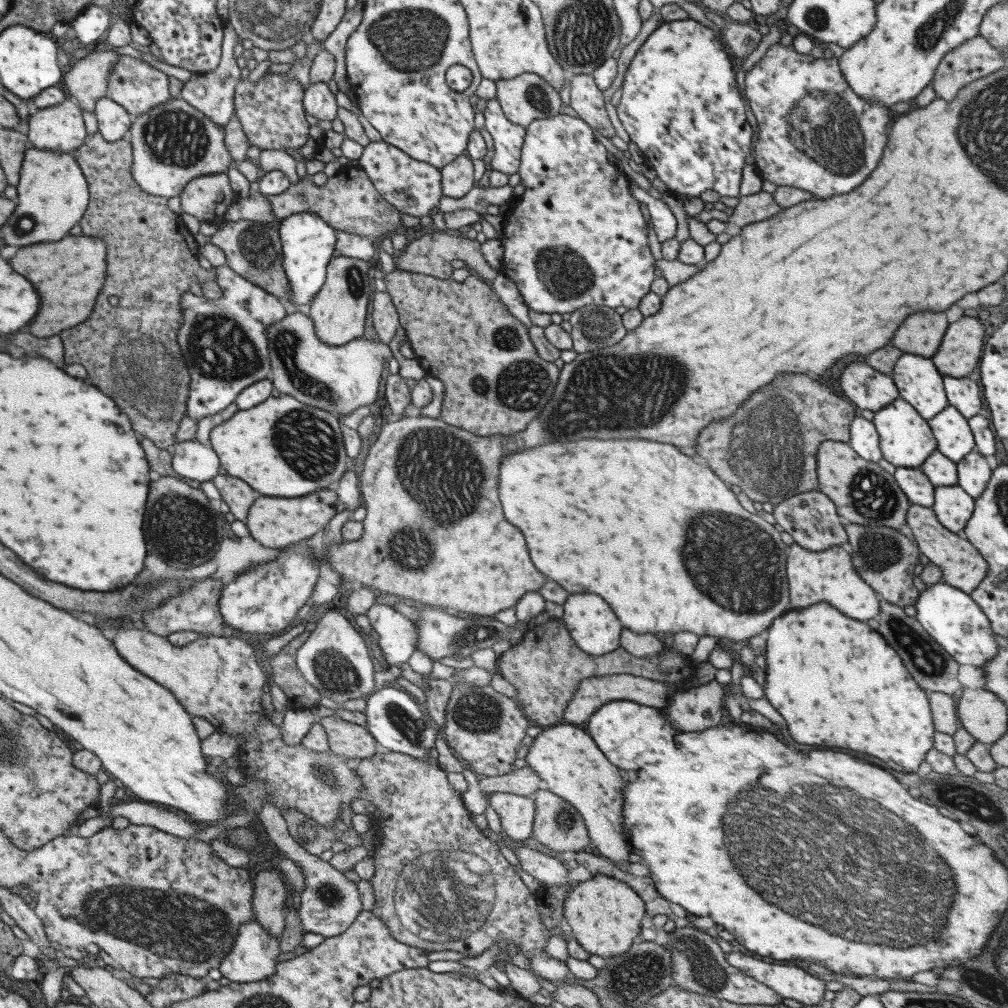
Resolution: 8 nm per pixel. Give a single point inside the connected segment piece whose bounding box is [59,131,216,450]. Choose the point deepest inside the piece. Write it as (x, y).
(127, 346)

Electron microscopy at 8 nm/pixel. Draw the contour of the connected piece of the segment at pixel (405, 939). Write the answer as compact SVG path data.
M380 748L371 758L359 759L359 765L354 771L360 778L362 784L360 790L358 790L358 798L368 800L368 802L379 811L381 816L381 819L378 817L375 821L371 819L370 826L370 828L376 831L379 829L379 841L375 844L374 849L369 852L374 862L374 873L367 881L369 881L373 887L375 895L375 904L370 911L388 928L390 935L395 940L412 947L420 948L427 953L430 951L437 952L439 950L455 950L457 952L464 952L469 957L475 957L481 954L486 948L489 948L495 943L496 940L506 940L511 954L517 952L529 957L529 971L535 974L535 976L558 983L569 974L567 965L542 952L542 948L546 940L551 936L551 932L545 929L543 924L540 923L541 919L539 918L536 900L527 889L527 886L525 886L521 879L515 874L513 866L511 866L506 858L498 851L497 843L488 842L481 834L481 830L474 825L469 812L463 808L466 802L458 792L455 792L449 786L445 771L442 771L437 766L431 766L428 762L424 762L424 760L418 760L418 758L407 756L402 752L391 752Z

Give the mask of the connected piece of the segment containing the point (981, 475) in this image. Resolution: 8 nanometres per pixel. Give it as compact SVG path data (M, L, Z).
M972 450L956 462L956 484L971 498L975 498L986 487L991 471L985 457L976 450Z

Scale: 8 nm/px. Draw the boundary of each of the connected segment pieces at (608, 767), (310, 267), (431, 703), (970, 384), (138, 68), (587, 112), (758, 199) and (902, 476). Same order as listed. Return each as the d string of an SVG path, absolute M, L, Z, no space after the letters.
M564 722L543 727L541 733L533 738L531 746L523 747L520 757L527 761L525 766L537 773L544 788L559 798L565 799L582 816L590 842L595 844L595 850L599 852L600 856L611 862L627 862L629 844L623 836L623 816L621 816L623 798L619 796L621 788L624 787L623 778L619 775L619 769L605 758L605 755L585 731Z
M309 211L292 214L276 224L282 252L282 267L290 286L289 302L298 306L309 300L324 283L326 266L335 246L335 230L320 216Z
M406 662L398 666L401 669L402 679L409 680L413 686L417 686L423 691L425 696L425 712L433 722L436 722L437 728L440 729L444 723L445 707L450 697L452 686L449 680L429 678L428 682L424 681L421 674L413 672Z
M943 375L942 385L948 404L956 408L966 419L979 412L981 402L979 402L979 386L975 380L967 376L956 379Z
M117 54L117 63L113 65L111 73L107 75L105 97L114 100L130 115L139 116L148 112L154 106L166 103L171 96L167 91L167 76L149 64L127 56Z
M581 74L569 76L568 79L571 86L569 105L578 118L595 133L605 137L615 135L605 111L602 92L596 88L592 76Z
M764 191L738 196L738 203L733 213L728 216L728 222L737 225L740 229L753 222L765 220L782 208L773 200L772 194Z
M896 467L892 477L913 505L930 507L934 501L934 486L918 467Z

